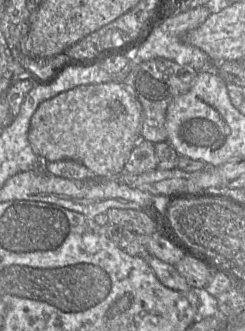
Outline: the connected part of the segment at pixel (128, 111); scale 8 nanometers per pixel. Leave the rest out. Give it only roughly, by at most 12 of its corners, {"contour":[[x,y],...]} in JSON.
{"contour":[[117,81],[45,100],[28,140],[42,162],[117,178],[142,134]]}

